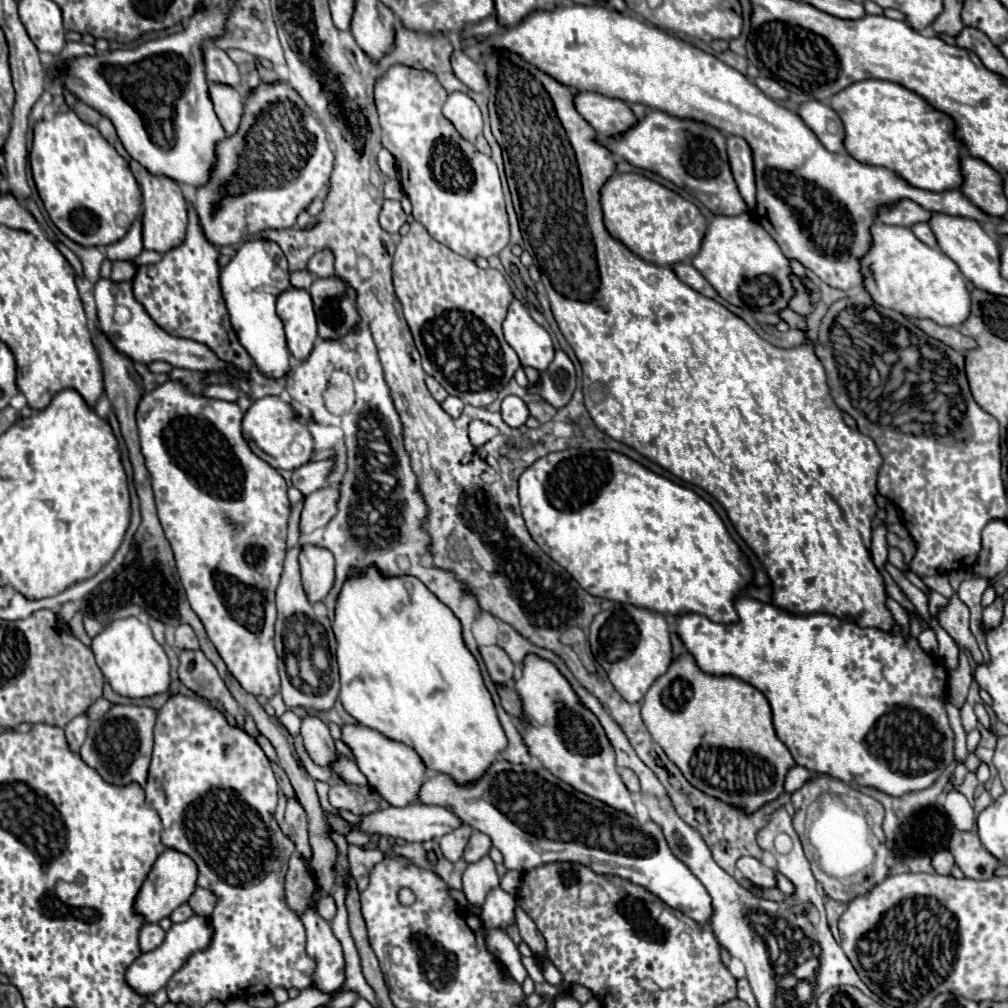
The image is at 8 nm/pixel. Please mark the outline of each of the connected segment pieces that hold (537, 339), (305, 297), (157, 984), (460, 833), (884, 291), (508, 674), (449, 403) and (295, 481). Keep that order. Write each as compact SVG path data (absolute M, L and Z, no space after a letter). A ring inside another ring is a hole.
M518 299L510 303L502 327L506 341L518 353L522 365L534 367L538 371L548 369L555 356L552 339L548 331L530 317Z
M286 289L276 303L278 317L284 323L286 343L290 355L296 361L306 361L314 349L314 341L318 337L316 329L316 313L312 307L310 293L304 289Z
M192 915L188 921L184 923L174 923L170 927L170 931L166 933L166 939L160 947L156 947L154 951L142 953L126 971L126 981L128 985L142 993L142 995L154 995L158 989L162 989L172 973L176 973L176 969L180 969L180 965L184 965L184 961L188 961L188 957L192 953L196 953L196 949L206 949L211 943L213 936L212 923L206 917L200 915Z
M460 825L460 829L454 829L452 833L444 835L444 837L440 839L440 847L442 847L444 857L446 857L448 861L456 863L456 861L462 857L464 847L466 847L470 835L472 835L472 827L470 827L470 825Z
M874 223L870 227L870 233L872 233L872 245L870 245L868 253L860 259L860 267L864 273L862 285L870 293L872 301L876 301L876 305L884 305L886 309L898 311L912 319L914 317L932 319L938 325L950 325L950 327L958 327L970 315L970 295L968 295L968 289L964 283L964 275L960 273L958 265L952 263L950 257L946 257L942 251L936 251L936 249L924 245L906 227Z
M496 645L480 647L480 653L482 653L488 673L496 685L506 685L506 683L514 681L514 663L500 647L496 647Z
M448 397L444 403L442 403L442 409L450 415L450 417L460 417L462 409L464 409L464 403L458 399L458 397Z
M332 459L306 463L292 471L292 485L306 497L308 493L314 493L316 489L326 485L326 477L328 477L332 465L334 465Z

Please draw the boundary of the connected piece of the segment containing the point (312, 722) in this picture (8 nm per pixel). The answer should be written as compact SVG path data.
M306 717L302 721L302 739L312 761L328 769L328 765L332 765L332 757L336 757L334 739L330 737L328 725L324 725L318 717Z

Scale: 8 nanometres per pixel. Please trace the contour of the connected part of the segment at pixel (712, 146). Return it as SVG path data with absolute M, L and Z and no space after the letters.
M648 111L644 119L638 119L628 131L616 137L596 137L596 143L604 145L612 155L620 155L630 165L648 169L676 187L682 187L694 195L702 205L718 215L740 215L746 211L744 199L732 181L732 171L726 155L726 137L712 125L680 119L664 111Z

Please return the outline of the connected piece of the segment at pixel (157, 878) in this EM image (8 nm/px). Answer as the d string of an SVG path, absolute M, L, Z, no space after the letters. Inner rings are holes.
M166 847L160 853L160 857L156 859L148 879L144 881L144 887L142 887L142 891L136 899L136 905L134 905L136 911L142 913L148 923L158 923L164 917L170 917L170 913L176 907L180 907L182 903L186 903L190 899L190 895L196 891L196 877L198 877L196 863L188 855Z

